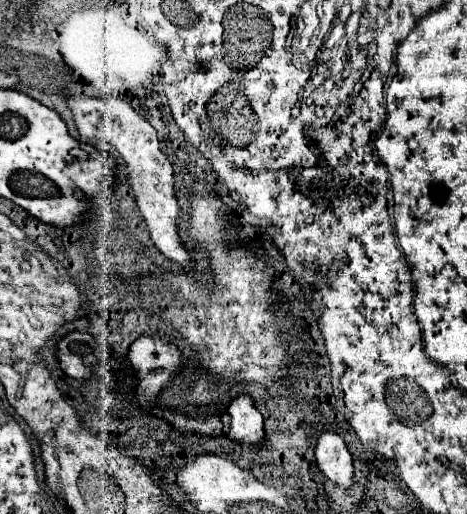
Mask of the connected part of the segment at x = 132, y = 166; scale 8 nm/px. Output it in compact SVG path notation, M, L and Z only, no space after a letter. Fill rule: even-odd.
M68 96L66 98L66 106L70 108L72 112L72 118L74 118L74 124L80 132L80 140L83 143L89 143L94 146L103 156L111 155L113 158L120 160L118 165L126 165L126 169L116 170L121 171L121 177L130 180L130 186L134 190L134 198L136 198L136 204L148 224L148 230L150 230L150 238L152 242L158 246L158 250L174 260L174 262L180 262L182 266L188 266L190 264L190 254L188 250L178 242L178 202L176 202L176 196L174 196L174 172L172 172L172 166L168 162L168 158L160 152L160 144L158 144L158 138L156 138L156 130L138 114L134 112L134 108L124 102L124 100L118 100L118 98L112 98L112 96L104 96L104 98L88 98L88 96Z

